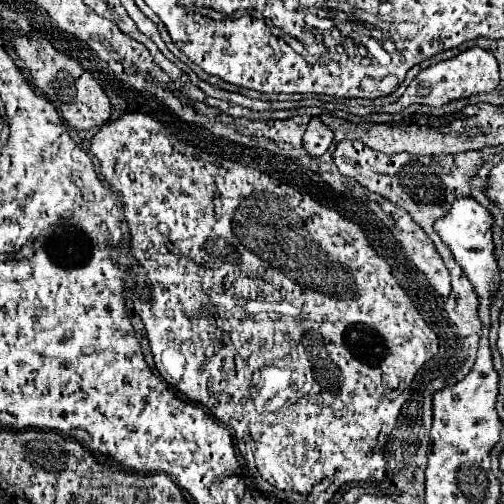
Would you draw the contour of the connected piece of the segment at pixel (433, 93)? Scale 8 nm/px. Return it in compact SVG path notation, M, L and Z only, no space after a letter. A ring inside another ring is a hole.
M473 46L473 48L457 54L451 60L443 60L443 62L437 62L437 64L421 70L411 80L405 94L395 104L391 104L391 114L397 114L411 104L443 106L451 100L465 100L465 98L471 98L473 94L491 92L491 90L497 88L497 84L499 84L499 70L497 70L495 56L491 52L479 48L479 46Z

